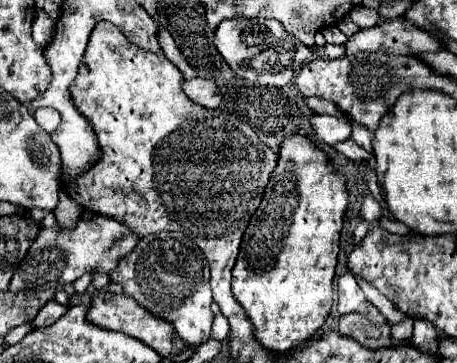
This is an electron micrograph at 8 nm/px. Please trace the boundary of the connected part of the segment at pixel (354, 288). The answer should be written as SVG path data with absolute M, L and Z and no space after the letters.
M351 272L341 274L339 276L339 304L337 304L339 314L345 316L345 314L351 314L351 312L359 312L359 314L367 316L369 308L373 308L373 306L365 298L363 290L357 286L353 274Z

